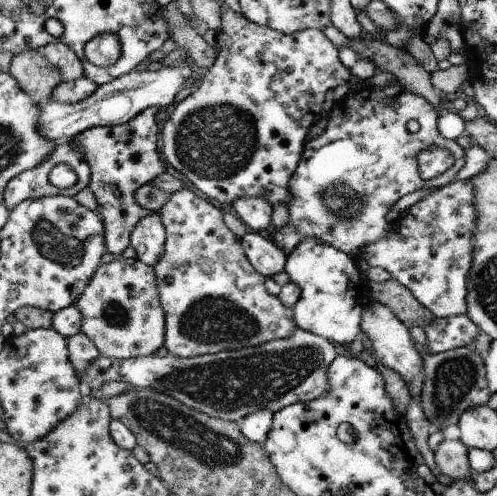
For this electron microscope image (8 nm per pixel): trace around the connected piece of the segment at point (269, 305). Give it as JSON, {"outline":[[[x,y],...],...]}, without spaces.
{"outline":[[[182,189],[172,193],[166,204],[158,212],[160,220],[165,228],[165,250],[160,260],[153,266],[158,285],[160,302],[165,314],[165,347],[171,355],[180,358],[194,358],[196,355],[209,355],[220,351],[233,351],[242,347],[253,347],[262,343],[283,339],[293,333],[294,327],[298,327],[293,319],[293,309],[280,302],[278,297],[272,296],[265,289],[265,276],[262,276],[248,260],[244,252],[241,239],[239,239],[227,226],[223,219],[223,213],[219,206],[215,206],[208,200],[197,196],[189,189]]]}

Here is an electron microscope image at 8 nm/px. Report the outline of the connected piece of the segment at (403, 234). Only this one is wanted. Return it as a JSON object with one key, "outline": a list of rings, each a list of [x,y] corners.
{"outline":[[[471,178],[444,185],[430,196],[420,200],[406,210],[397,229],[389,229],[387,236],[369,244],[362,252],[362,258],[370,267],[384,268],[404,285],[414,296],[432,311],[435,317],[453,317],[467,314],[467,278],[473,257],[473,230],[479,210],[474,206],[475,190]]]}

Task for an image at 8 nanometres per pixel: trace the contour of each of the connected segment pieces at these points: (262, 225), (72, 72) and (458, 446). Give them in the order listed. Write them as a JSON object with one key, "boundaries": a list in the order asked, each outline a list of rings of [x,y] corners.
{"boundaries":[[[[242,197],[231,205],[254,232],[268,234],[272,230],[272,207],[264,197]]],[[[48,43],[39,51],[60,69],[62,81],[76,80],[84,76],[83,62],[76,56],[74,49],[64,43]]],[[[444,439],[433,451],[434,460],[441,474],[453,480],[468,479],[475,473],[468,464],[468,448],[461,441]]]]}

